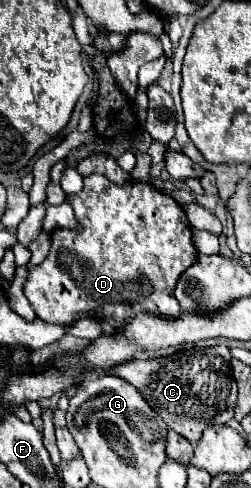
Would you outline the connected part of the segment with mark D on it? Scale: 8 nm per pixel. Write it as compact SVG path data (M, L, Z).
M95 173L85 177L85 187L79 193L67 195L67 201L71 203L83 229L81 233L71 229L55 229L51 233L51 249L47 259L41 265L29 269L23 291L37 317L45 323L57 325L73 325L83 317L103 317L113 327L121 327L123 321L133 319L133 315L141 311L177 317L181 307L173 295L173 289L179 275L197 261L197 247L193 245L193 233L187 215L179 213L175 199L163 195L149 183L131 179L129 183L115 185L103 175Z

